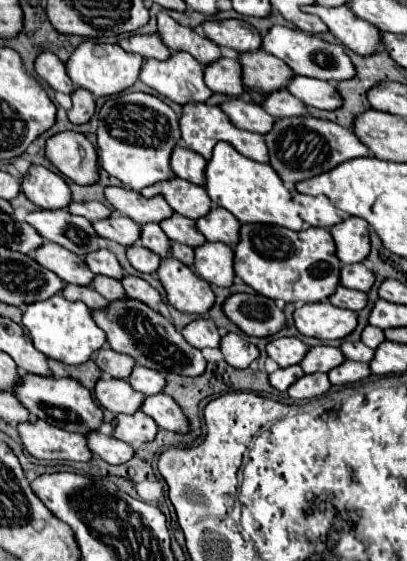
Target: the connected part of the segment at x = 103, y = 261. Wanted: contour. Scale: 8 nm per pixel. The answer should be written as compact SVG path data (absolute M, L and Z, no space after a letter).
M102 247L102 251L92 251L92 255L86 255L84 259L86 259L88 267L94 273L102 273L102 275L108 275L108 277L114 277L114 279L122 279L124 277L124 271L122 271L116 255L110 253L104 247Z

